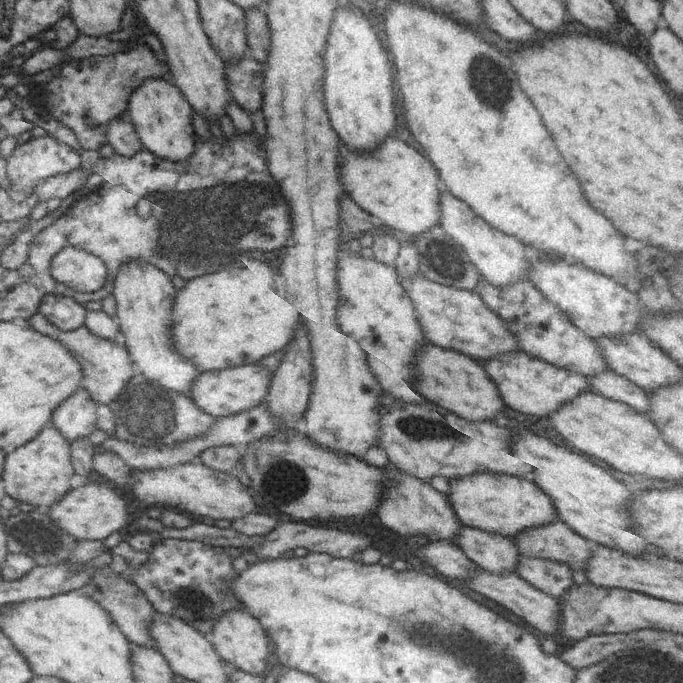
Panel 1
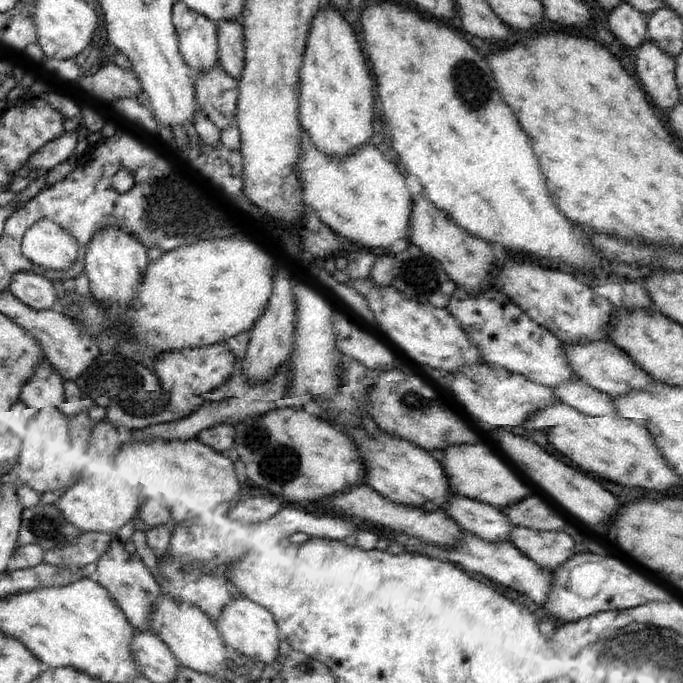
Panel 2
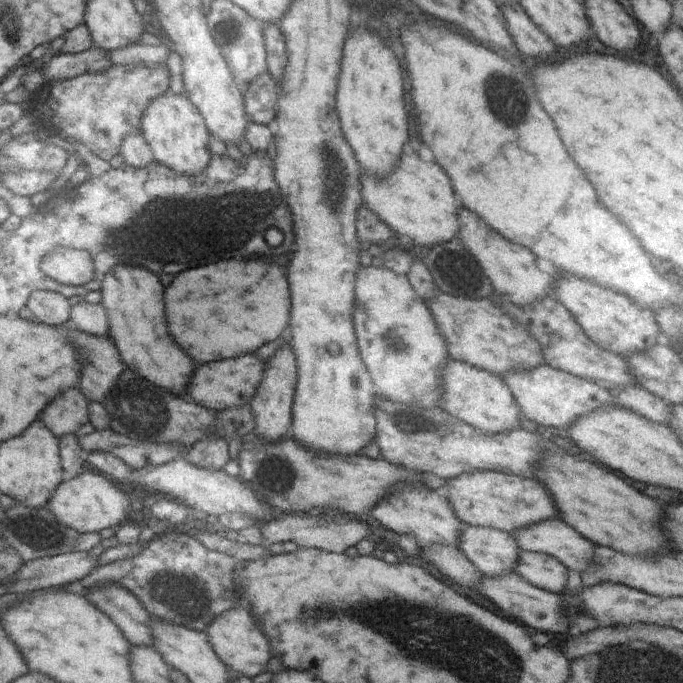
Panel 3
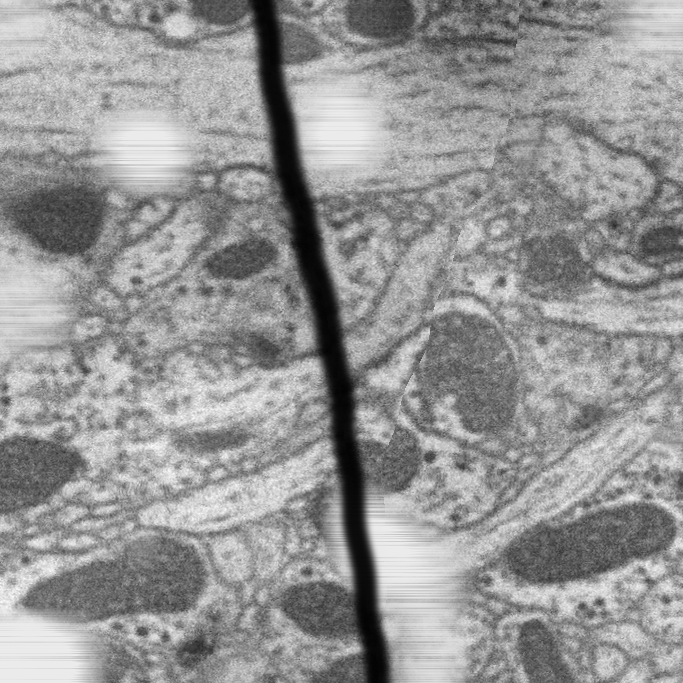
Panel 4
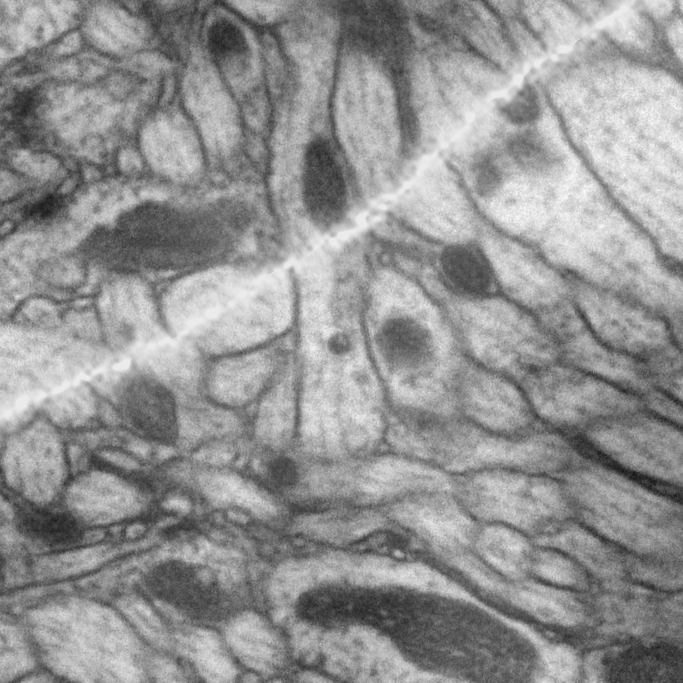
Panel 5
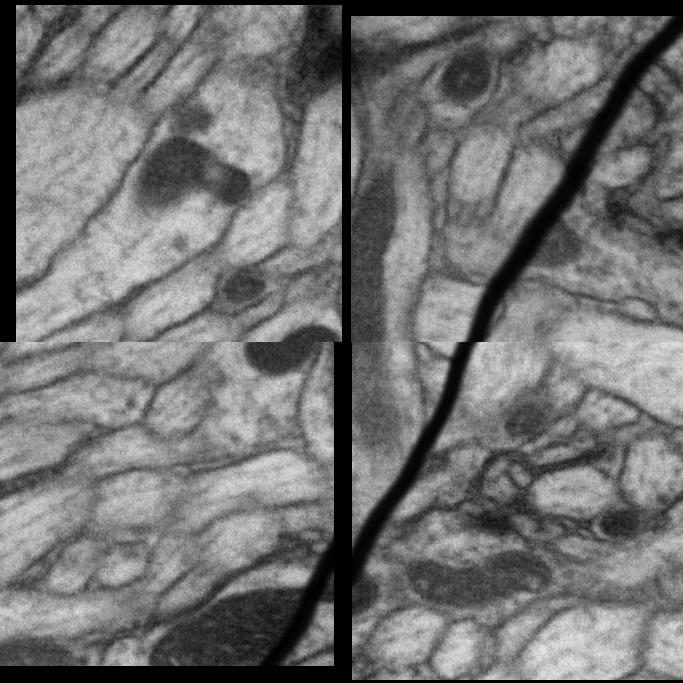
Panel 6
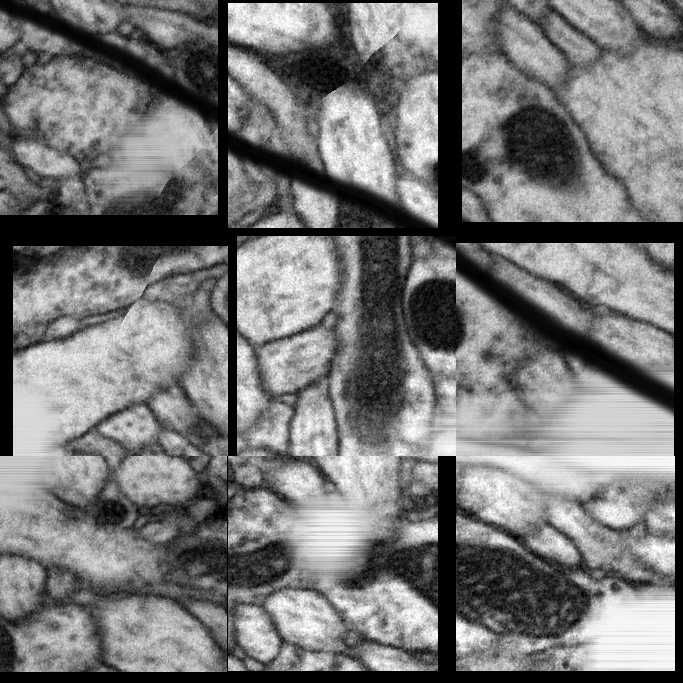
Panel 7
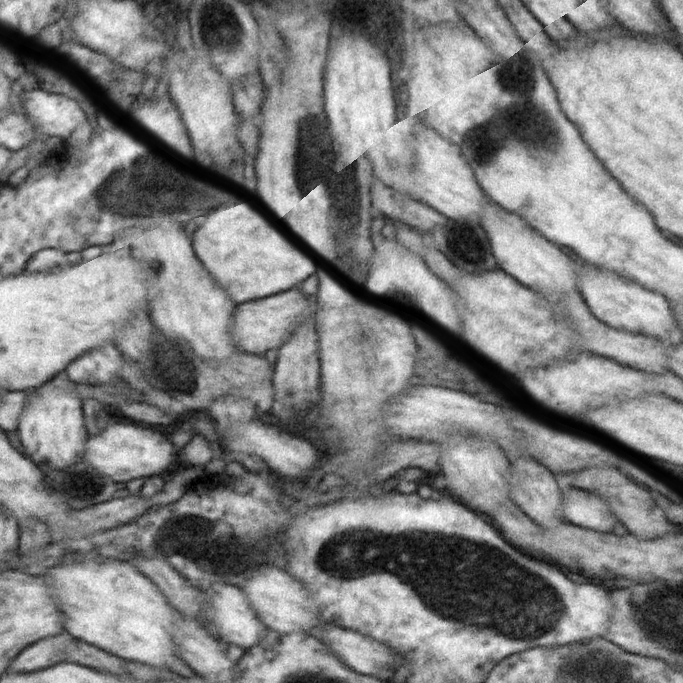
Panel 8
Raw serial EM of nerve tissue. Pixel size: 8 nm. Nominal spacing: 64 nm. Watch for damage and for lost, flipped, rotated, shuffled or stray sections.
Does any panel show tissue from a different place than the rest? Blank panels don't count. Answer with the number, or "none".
4

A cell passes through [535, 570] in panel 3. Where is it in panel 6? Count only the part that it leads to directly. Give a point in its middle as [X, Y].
[124, 565]

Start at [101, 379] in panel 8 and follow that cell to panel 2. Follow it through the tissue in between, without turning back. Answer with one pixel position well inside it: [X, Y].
[43, 392]

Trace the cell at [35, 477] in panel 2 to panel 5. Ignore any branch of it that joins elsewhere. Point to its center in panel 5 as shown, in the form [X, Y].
[33, 465]

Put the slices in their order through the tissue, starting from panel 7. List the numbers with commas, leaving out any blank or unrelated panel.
7, 6, 8, 5, 3, 1, 2

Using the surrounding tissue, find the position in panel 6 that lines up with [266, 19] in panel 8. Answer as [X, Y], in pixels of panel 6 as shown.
[422, 64]

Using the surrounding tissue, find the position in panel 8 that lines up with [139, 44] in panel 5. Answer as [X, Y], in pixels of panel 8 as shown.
[123, 30]

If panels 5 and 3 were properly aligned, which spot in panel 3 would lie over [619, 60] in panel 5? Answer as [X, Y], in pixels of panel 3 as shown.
[613, 65]

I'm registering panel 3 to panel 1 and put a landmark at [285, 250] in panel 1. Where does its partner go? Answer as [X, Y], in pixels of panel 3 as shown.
[297, 257]

